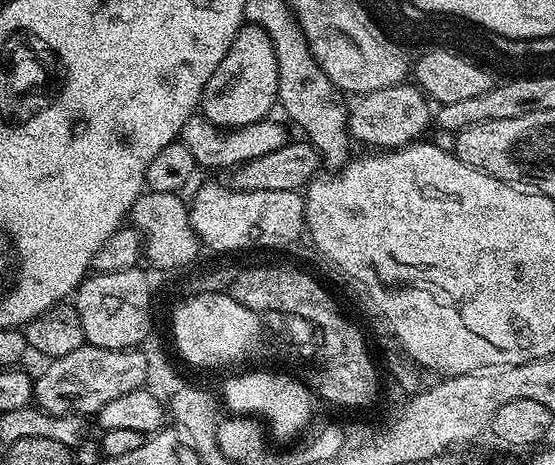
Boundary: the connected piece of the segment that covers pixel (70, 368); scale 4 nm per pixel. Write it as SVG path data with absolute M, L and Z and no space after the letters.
M84 345L69 356L50 359L47 367L34 379L34 405L49 414L95 416L109 400L140 389L146 380L146 356L139 348L114 350Z

